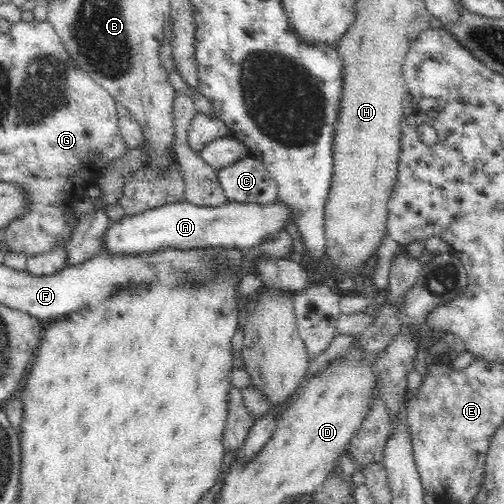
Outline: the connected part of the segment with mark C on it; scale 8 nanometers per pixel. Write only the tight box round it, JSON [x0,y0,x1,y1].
[216,156,278,205]

